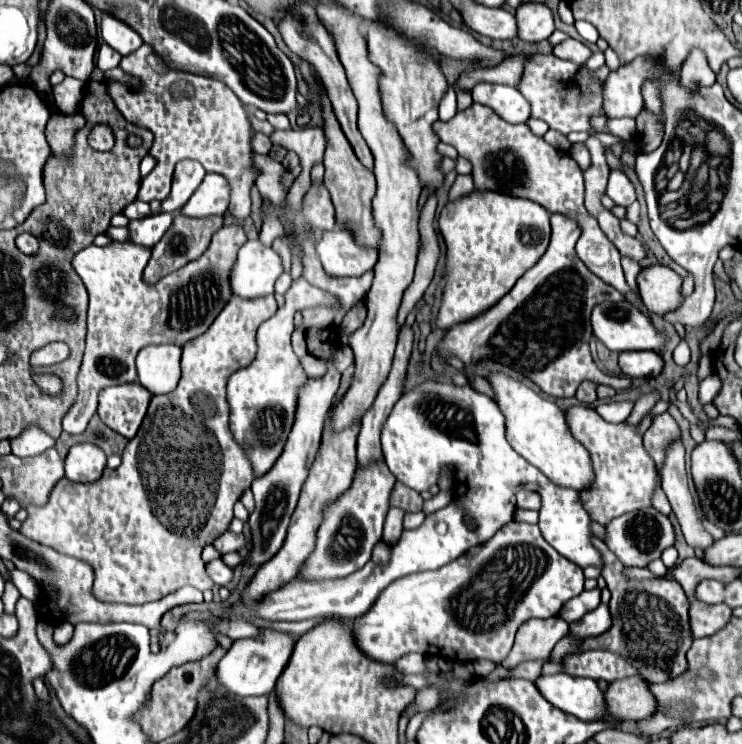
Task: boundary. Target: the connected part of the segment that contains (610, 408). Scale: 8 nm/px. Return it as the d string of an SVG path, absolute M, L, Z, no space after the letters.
M609 402L597 406L595 410L603 420L613 420L613 424L619 424L631 414L631 408L633 408L631 402Z

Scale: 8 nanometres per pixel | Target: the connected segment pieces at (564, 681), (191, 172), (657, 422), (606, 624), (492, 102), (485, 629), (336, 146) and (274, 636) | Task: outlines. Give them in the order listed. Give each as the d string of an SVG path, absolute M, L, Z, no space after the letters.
M559 672L553 676L539 676L535 684L553 706L585 722L605 720L609 714L605 694L595 680L571 678Z
M191 160L177 162L173 174L173 186L169 196L161 202L161 210L171 212L181 208L197 190L197 186L203 182L203 176L205 176L205 168L199 162L191 162Z
M663 412L663 414L653 418L651 428L643 436L643 446L645 446L647 454L655 460L659 474L661 474L663 464L665 464L667 448L679 438L681 438L681 428L669 412Z
M599 604L595 610L587 612L581 620L573 622L571 626L573 636L579 638L587 638L587 636L599 636L603 632L607 632L611 628L611 614L609 614L609 606L607 604Z
M479 82L471 90L473 102L493 108L503 120L511 124L527 122L531 116L531 106L517 88Z
M511 520L509 524L505 524L503 528L499 528L495 532L493 538L489 538L485 544L477 546L477 548L471 548L469 552L465 552L463 556L459 556L457 560L437 568L437 570L429 570L429 572L417 572L417 574L409 574L409 576L403 576L399 580L395 580L393 584L389 584L385 588L385 592L377 598L377 602L373 604L373 608L365 614L365 616L359 616L355 618L355 634L357 634L357 644L361 646L361 650L369 656L369 658L375 658L379 662L387 662L387 664L395 664L395 660L407 652L419 652L419 654L425 654L425 656L443 656L443 658L451 658L453 662L455 660L479 660L479 658L485 658L485 660L491 660L495 664L501 664L511 648L513 648L513 642L515 642L515 634L519 630L519 626L523 622L527 622L529 618L551 618L551 616L557 616L561 606L575 598L577 594L583 592L583 582L585 582L585 576L583 576L583 570L565 560L557 550L553 550L541 536L539 532L539 526L537 524L525 524L525 522L515 522Z
M329 100L323 102L323 110L325 110L323 112L323 118L325 118L323 130L327 134L327 150L325 150L325 158L323 158L325 168L327 168L325 170L325 188L331 194L337 222L345 224L347 228L353 228L359 244L371 244L373 248L377 248L377 228L373 228L373 218L371 218L371 200L375 196L375 174L373 174L373 170L365 168L357 160L349 140L345 138L345 134L341 132L339 124L337 124L337 118L333 116Z
M261 630L259 638L235 640L223 660L217 664L217 680L235 696L265 696L275 688L277 678L289 662L295 638L291 634Z

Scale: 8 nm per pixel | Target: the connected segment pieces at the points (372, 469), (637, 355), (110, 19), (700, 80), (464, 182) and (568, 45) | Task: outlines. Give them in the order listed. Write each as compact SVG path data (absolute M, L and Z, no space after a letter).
M369 464L367 468L357 470L351 488L325 510L325 520L317 532L317 546L299 572L303 580L345 578L371 560L371 550L383 534L393 484L395 476L385 464Z
M623 352L619 366L631 378L653 378L663 372L665 360L659 352Z
M107 12L103 14L101 20L101 36L109 46L113 46L123 56L135 52L143 44L141 36L129 24Z
M691 52L689 60L685 60L681 68L681 86L689 92L703 88L703 86L713 86L715 84L715 74L709 68L705 54L703 52Z
M459 174L459 176L455 178L451 190L449 190L449 202L459 200L459 198L463 198L463 196L469 196L473 190L475 190L475 188L473 188L471 176L461 176L461 174Z
M567 38L565 42L557 44L553 48L553 54L561 60L569 60L569 62L575 62L575 64L585 64L589 58L591 58L591 50L579 42L579 40L573 40L573 38Z

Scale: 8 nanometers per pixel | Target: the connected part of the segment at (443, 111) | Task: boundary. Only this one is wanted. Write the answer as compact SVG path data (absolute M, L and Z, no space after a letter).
M449 86L449 90L445 92L441 104L439 104L439 120L447 122L455 116L457 112L457 104L455 104L455 92L453 92L453 86Z

